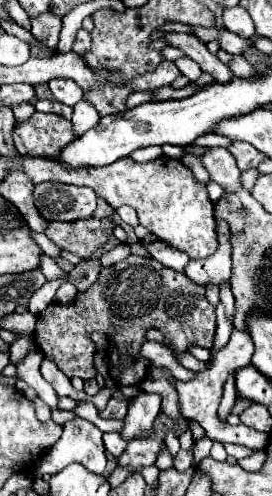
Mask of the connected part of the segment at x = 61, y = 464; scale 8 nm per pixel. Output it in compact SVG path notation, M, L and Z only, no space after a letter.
M85 419L67 421L63 427L61 439L47 451L43 459L39 459L35 477L43 477L45 473L55 475L65 469L69 463L81 463L89 471L103 473L107 465L107 451L103 445L103 433Z

